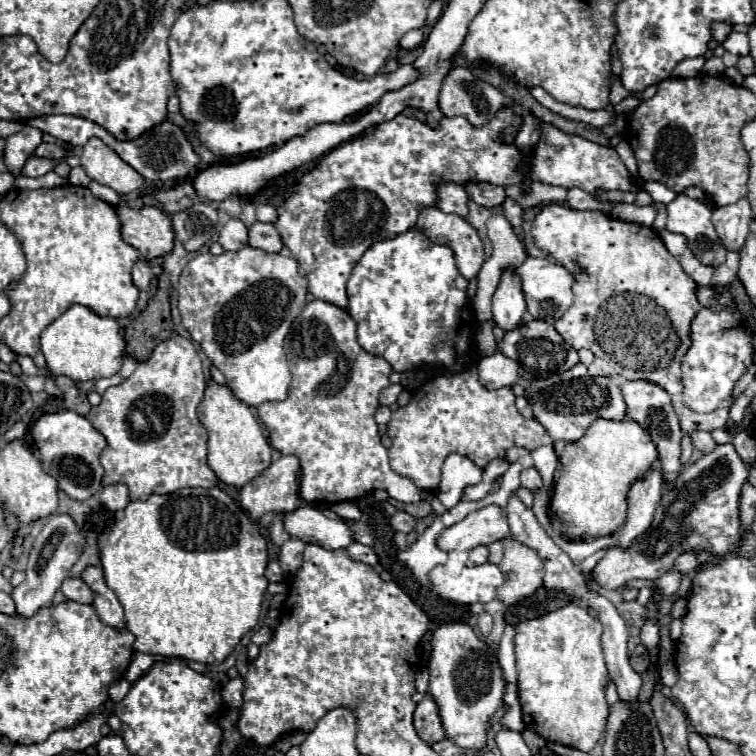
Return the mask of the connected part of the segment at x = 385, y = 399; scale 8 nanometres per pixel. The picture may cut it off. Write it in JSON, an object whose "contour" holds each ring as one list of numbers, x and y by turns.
{"contour":[[391,384,391,386,387,386,387,388,381,392,381,396,379,396,381,406,393,406,395,400,397,400,397,396,401,394,401,390,403,390,401,384]]}

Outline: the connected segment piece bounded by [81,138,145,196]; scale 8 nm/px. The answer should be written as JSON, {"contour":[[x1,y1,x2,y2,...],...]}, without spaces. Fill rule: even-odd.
{"contour":[[91,138,81,148,81,166,85,168,91,180,105,184,119,192,121,196,131,194,133,190,143,186,143,176,133,170,127,162,123,162,105,142,99,138]]}

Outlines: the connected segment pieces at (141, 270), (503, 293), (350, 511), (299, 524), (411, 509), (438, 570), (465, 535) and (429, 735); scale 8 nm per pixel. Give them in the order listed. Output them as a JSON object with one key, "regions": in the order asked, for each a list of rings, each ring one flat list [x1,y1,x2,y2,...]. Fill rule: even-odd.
{"regions":[[[141,258,133,266,133,284,139,290,147,290,149,288,149,282,151,282,151,266,147,264,147,260]],[[509,270,509,276,501,280,497,292,493,294,493,320,501,330,513,330,521,324,525,314,525,298,521,292,521,280]],[[337,502,331,506,331,510,335,514,339,514,341,518,349,518,349,520,361,520,361,510,355,502]],[[311,504,283,512,283,526,291,536,307,544,321,544,329,550,347,548,353,542,353,532,349,532,349,526,343,520,327,518]],[[393,500,393,506,395,508,401,508,405,512,409,512,413,518,423,518,431,512,431,504,427,500,421,500,421,502,411,502,411,504,403,504,403,502,397,502]],[[495,564,463,566,459,572,449,572,447,566,435,566,429,574,431,590,453,604,487,604,497,598,495,590,501,586,501,570]],[[485,506,477,512,471,512,461,522,445,528,437,546,445,552,451,550,471,550,481,544,491,544,509,534,509,522,505,520,505,512,499,506]],[[425,694,425,698,415,708,415,730,425,744,435,744,445,740,437,704,429,694]]]}

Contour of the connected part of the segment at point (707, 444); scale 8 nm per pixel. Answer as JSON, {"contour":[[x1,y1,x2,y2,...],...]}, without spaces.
{"contour":[[697,430,697,432,691,432,689,436,691,436,691,440,693,440,693,446,695,446,697,450,701,450,703,454,709,454,709,452,715,448,715,440,711,438,709,432]]}

